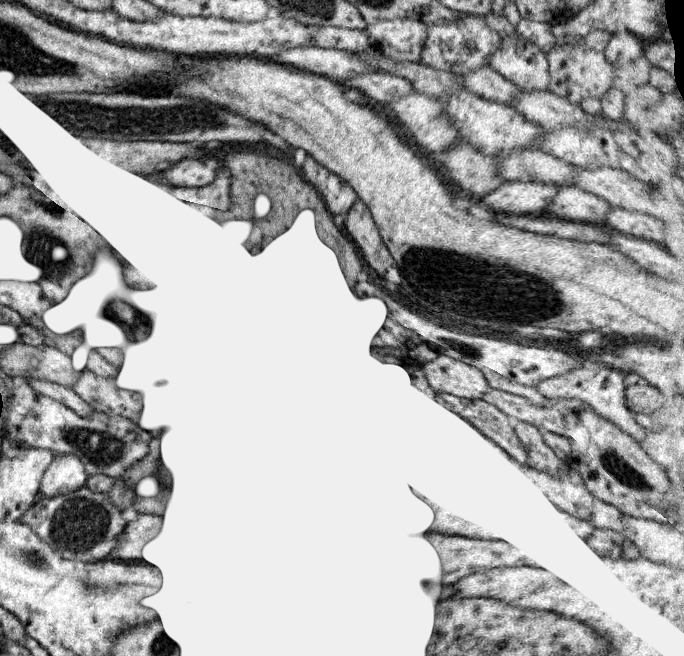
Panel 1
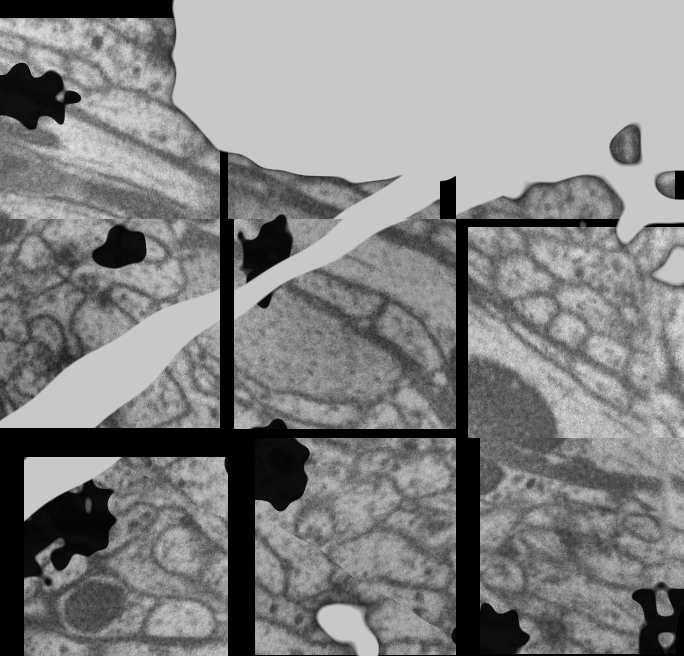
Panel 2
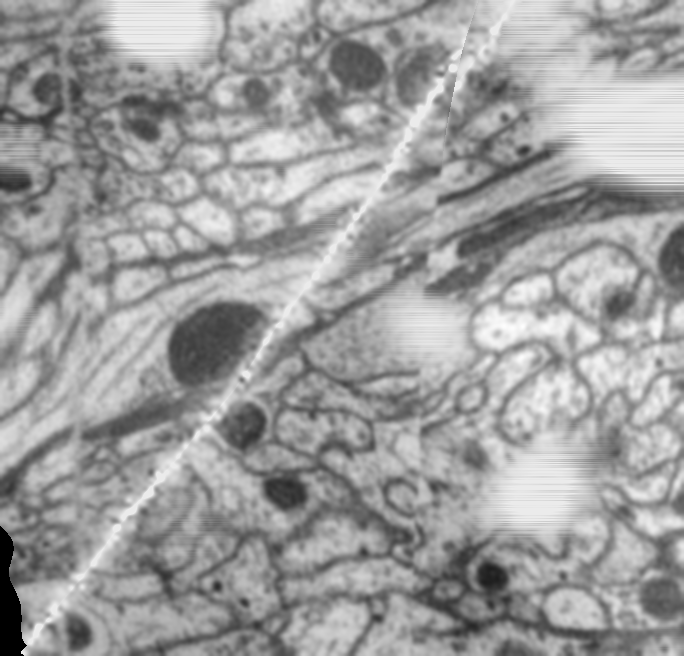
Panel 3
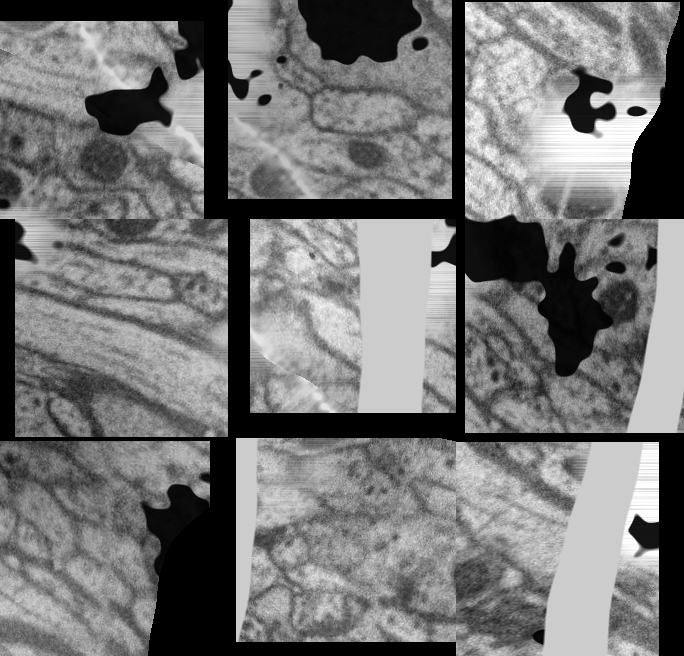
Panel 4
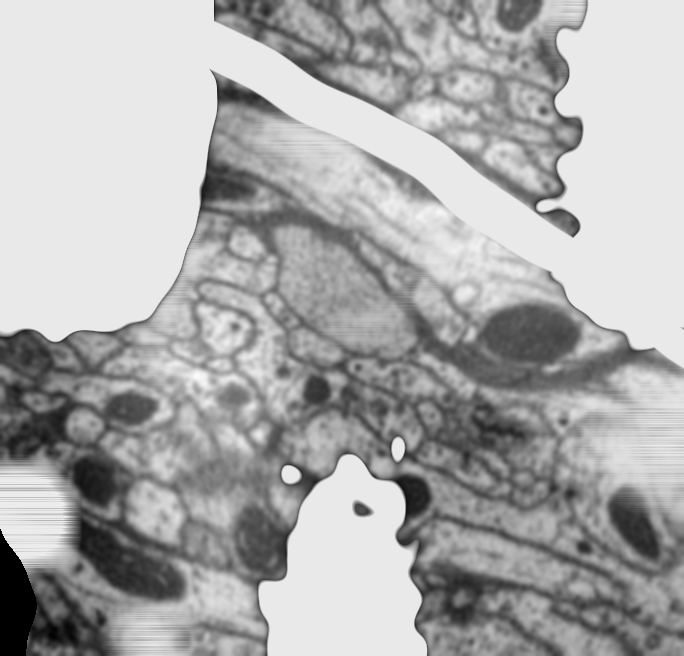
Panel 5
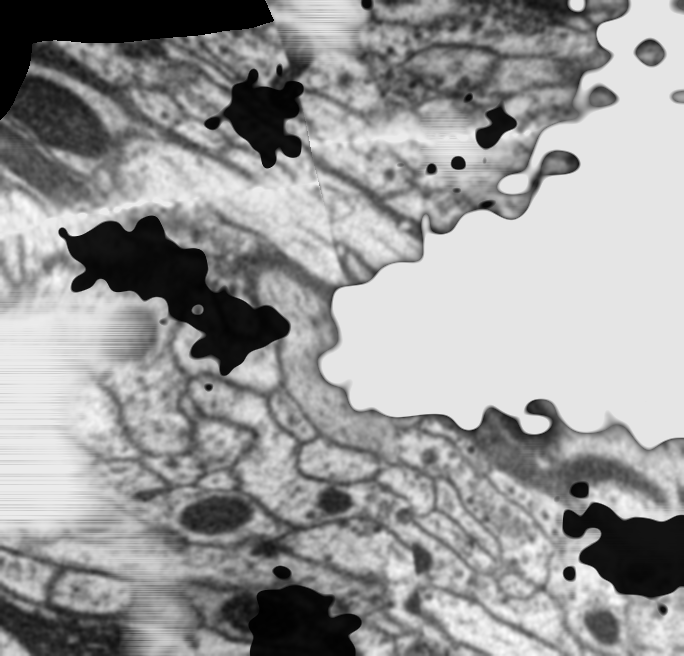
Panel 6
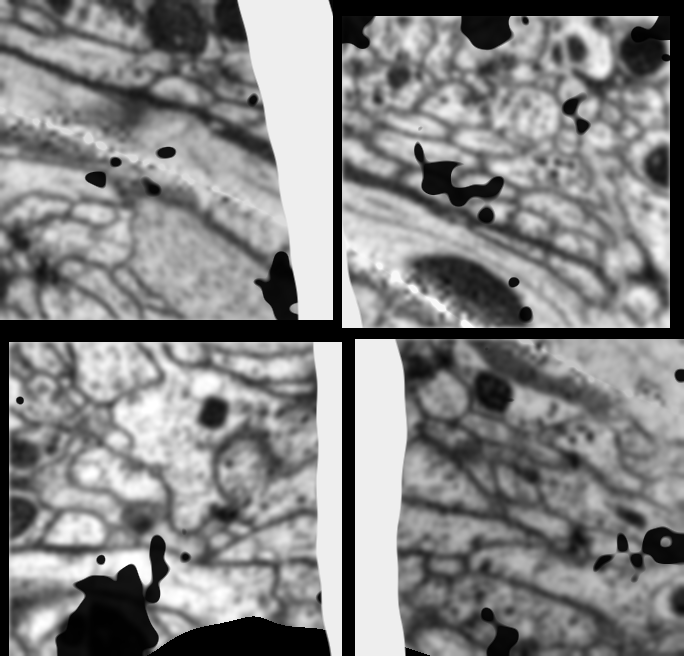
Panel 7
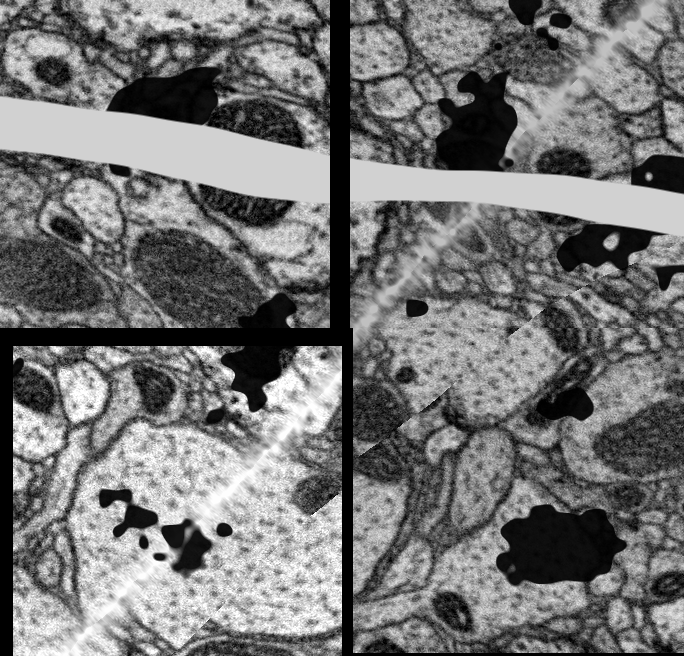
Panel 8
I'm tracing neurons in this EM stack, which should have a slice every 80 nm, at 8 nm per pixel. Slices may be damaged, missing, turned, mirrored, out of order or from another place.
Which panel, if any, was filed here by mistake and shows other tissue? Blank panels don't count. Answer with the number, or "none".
8

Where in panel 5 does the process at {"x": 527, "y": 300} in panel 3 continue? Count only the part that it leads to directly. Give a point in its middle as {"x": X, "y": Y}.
{"x": 244, "y": 244}

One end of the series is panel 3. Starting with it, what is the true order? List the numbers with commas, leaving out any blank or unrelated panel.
3, 2, 7, 1, 5, 6, 4

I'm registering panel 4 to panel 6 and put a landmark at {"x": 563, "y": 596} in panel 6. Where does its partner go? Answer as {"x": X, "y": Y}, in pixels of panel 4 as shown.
{"x": 483, "y": 101}

